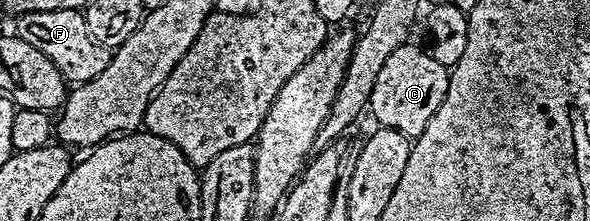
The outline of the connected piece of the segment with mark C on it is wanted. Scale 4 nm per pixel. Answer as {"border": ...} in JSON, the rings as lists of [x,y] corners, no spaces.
{"border":[[[406,44],[395,48],[391,52],[387,64],[383,64],[379,77],[375,80],[375,88],[371,88],[368,109],[373,110],[373,118],[377,121],[378,127],[399,132],[403,137],[415,140],[431,124],[431,116],[439,112],[439,104],[443,104],[443,96],[447,96],[449,87],[449,70],[439,60],[435,60],[428,49],[420,50],[414,44]]]}

